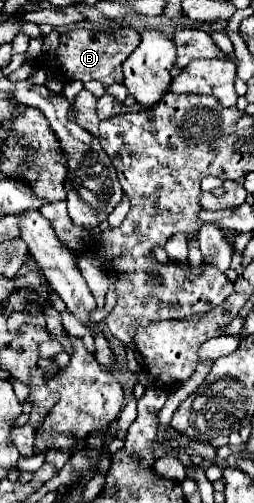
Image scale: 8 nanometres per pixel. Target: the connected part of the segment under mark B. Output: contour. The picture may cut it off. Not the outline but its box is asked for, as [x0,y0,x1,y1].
[34,25,140,87]

